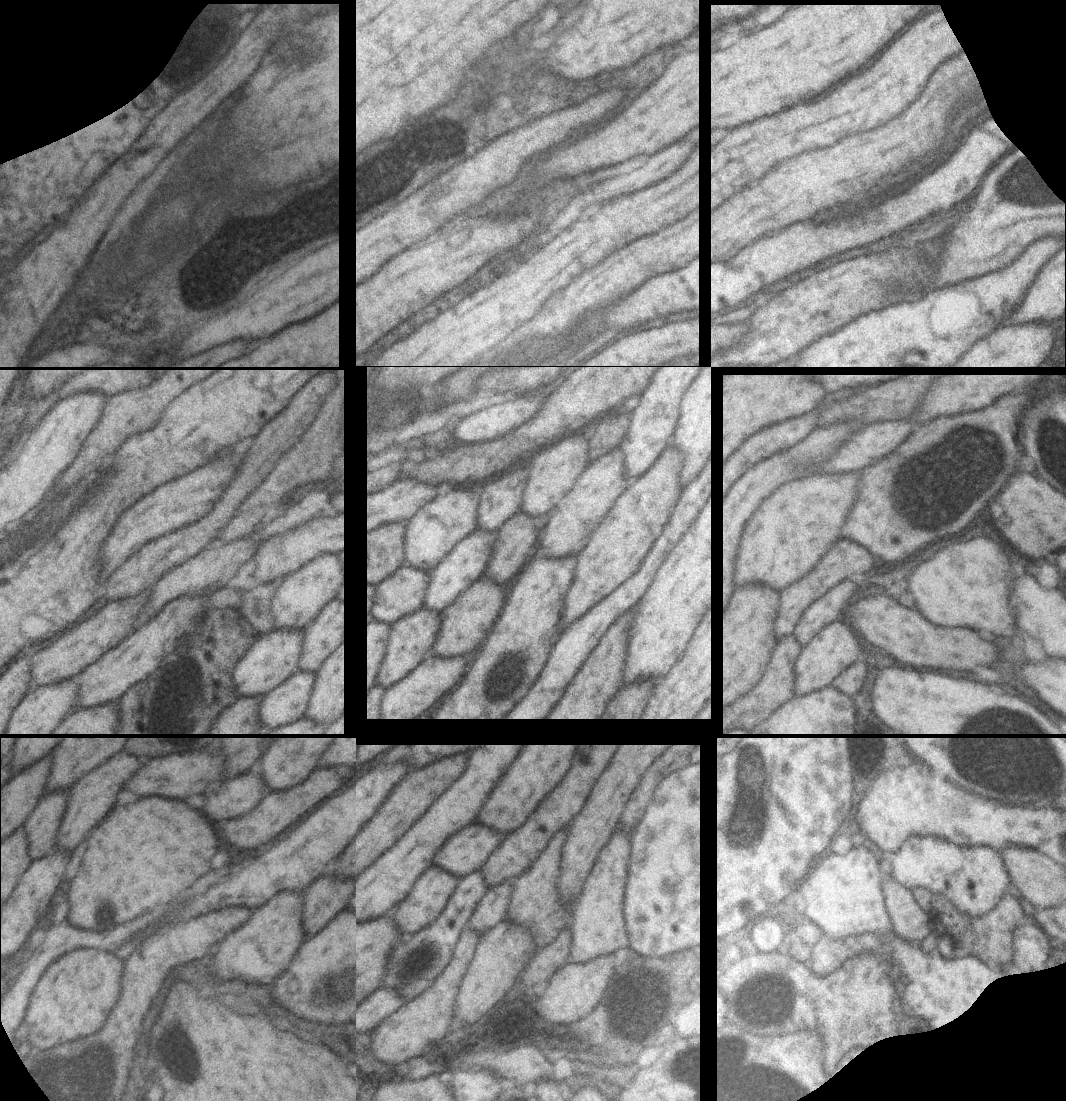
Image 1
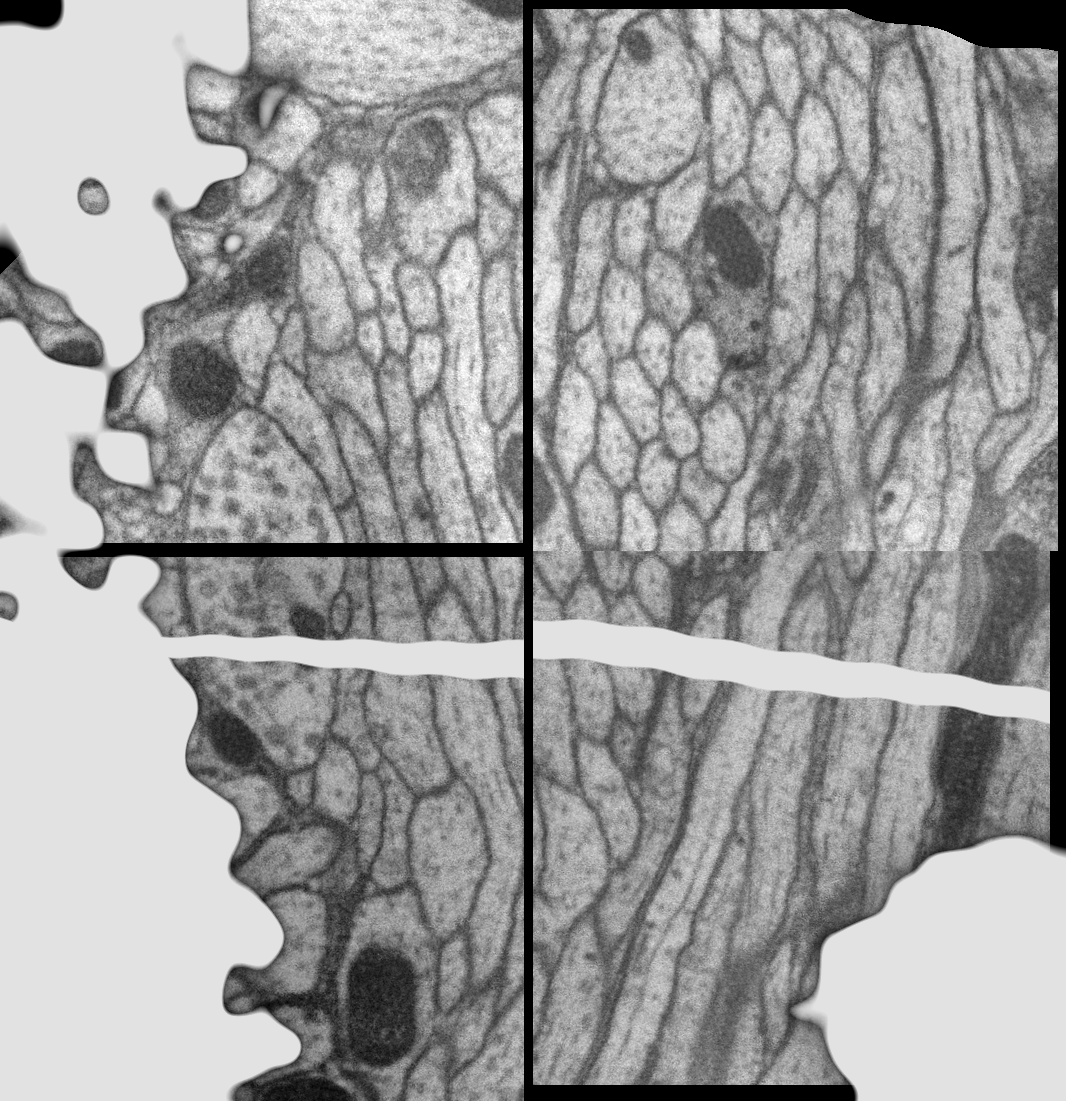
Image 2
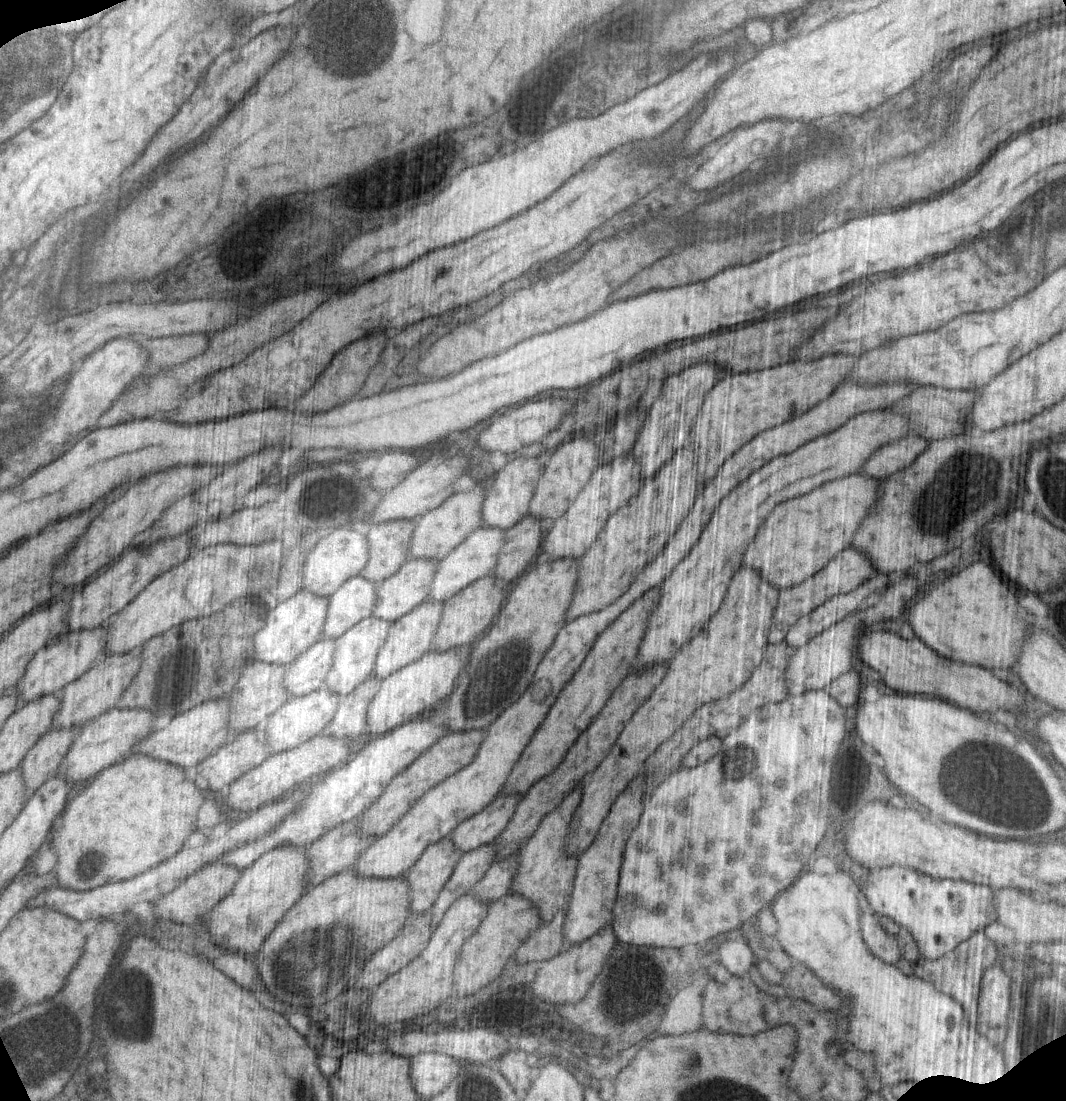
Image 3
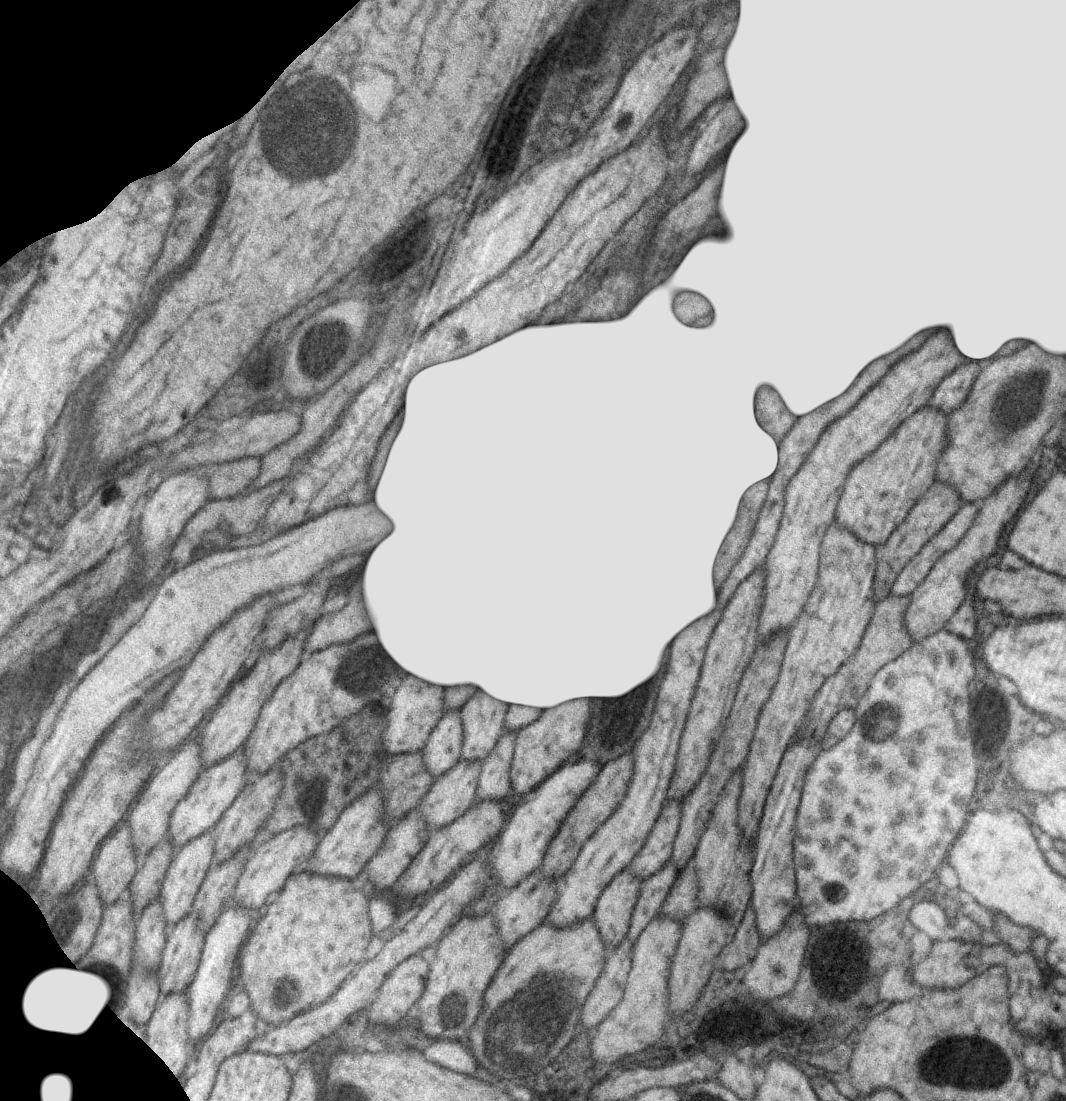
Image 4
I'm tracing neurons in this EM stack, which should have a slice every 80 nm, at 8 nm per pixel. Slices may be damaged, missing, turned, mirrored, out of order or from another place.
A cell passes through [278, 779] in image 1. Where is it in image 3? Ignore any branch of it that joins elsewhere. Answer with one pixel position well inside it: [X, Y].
[301, 718]

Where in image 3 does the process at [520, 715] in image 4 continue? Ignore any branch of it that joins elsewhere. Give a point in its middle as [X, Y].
[410, 638]

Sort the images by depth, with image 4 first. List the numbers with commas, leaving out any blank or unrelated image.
4, 3, 2, 1

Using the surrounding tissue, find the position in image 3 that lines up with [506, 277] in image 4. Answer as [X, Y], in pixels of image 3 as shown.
[502, 229]

